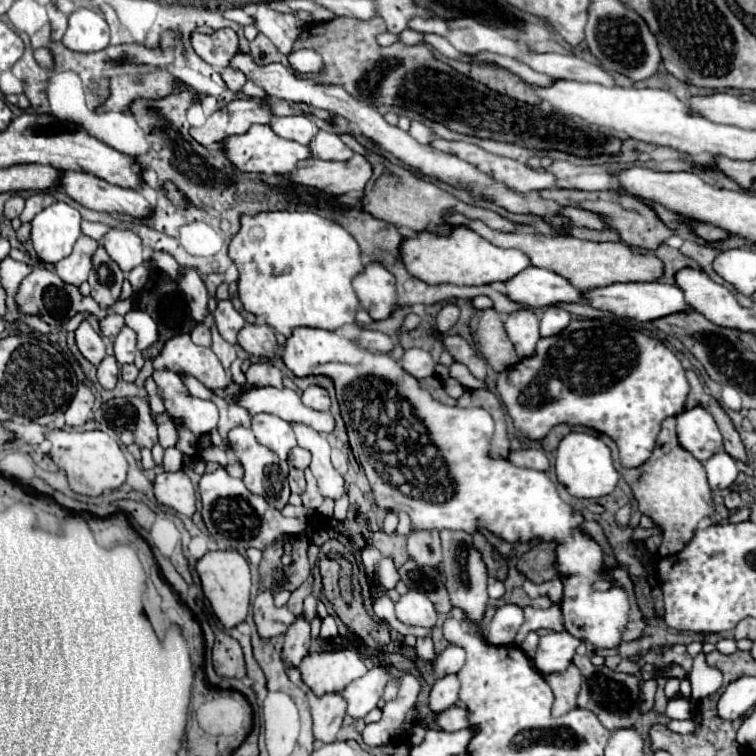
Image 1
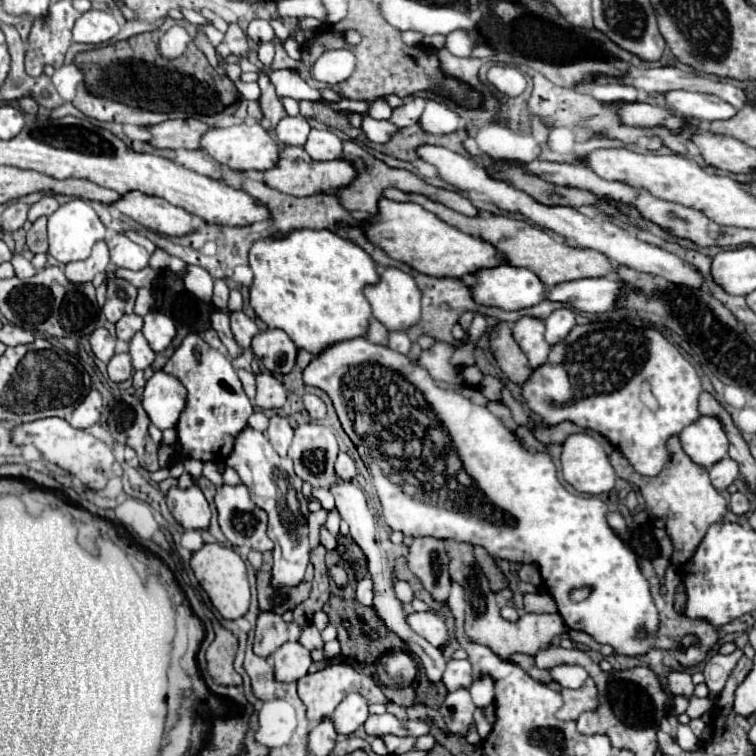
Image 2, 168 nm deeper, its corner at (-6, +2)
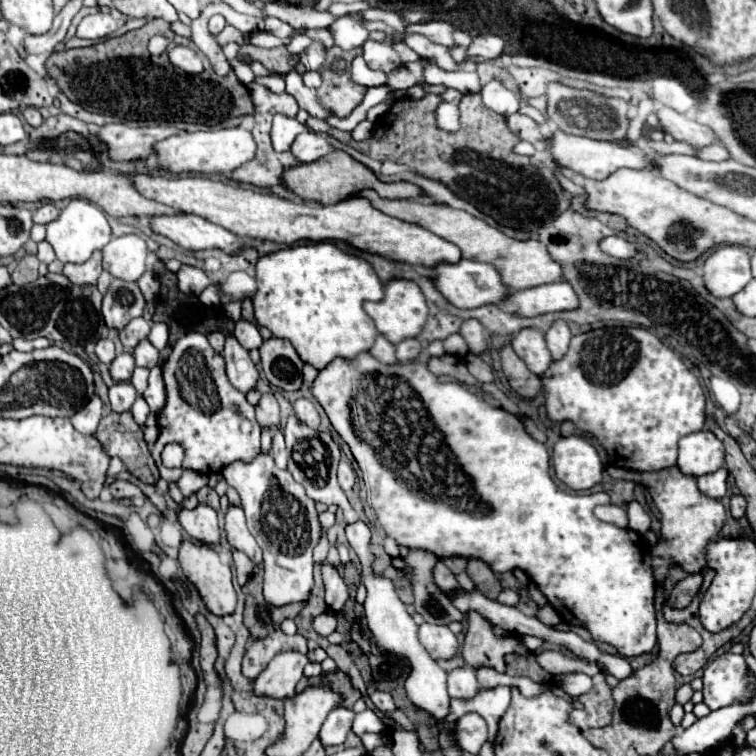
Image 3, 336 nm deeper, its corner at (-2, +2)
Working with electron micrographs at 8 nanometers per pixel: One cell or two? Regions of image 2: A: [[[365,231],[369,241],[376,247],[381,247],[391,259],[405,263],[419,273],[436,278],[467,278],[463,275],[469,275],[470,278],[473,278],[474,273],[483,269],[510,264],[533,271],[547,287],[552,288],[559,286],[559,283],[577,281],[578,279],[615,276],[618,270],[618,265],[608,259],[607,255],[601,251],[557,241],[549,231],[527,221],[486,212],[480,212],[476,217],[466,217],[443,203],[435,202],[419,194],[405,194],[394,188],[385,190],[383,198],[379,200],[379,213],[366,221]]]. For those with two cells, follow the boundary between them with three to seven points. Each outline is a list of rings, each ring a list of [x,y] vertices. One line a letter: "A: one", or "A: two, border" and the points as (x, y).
A: two, border (383, 198), (417, 202), (449, 224), (491, 242), (506, 256), (509, 263)

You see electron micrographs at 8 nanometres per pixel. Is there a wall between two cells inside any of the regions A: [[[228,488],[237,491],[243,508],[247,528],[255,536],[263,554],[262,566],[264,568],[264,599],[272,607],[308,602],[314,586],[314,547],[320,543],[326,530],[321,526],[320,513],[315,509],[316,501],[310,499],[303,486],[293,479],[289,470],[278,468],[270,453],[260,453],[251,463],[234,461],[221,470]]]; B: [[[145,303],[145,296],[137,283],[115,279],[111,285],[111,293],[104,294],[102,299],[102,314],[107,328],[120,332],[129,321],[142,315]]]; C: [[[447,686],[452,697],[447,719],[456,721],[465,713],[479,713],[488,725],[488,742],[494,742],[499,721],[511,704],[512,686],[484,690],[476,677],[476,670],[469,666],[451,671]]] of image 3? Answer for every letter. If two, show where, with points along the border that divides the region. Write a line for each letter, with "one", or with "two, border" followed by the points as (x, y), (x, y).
A: one
B: one
C: two, border (482, 688), (470, 698), (455, 698), (452, 700)

